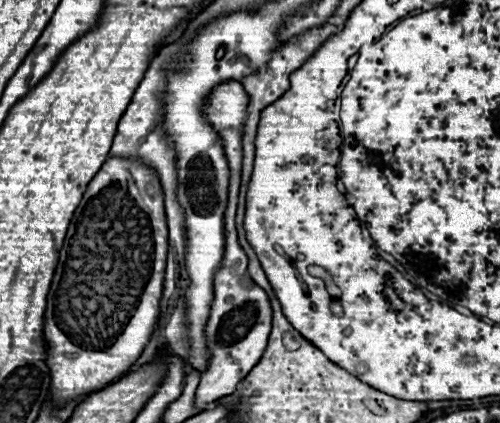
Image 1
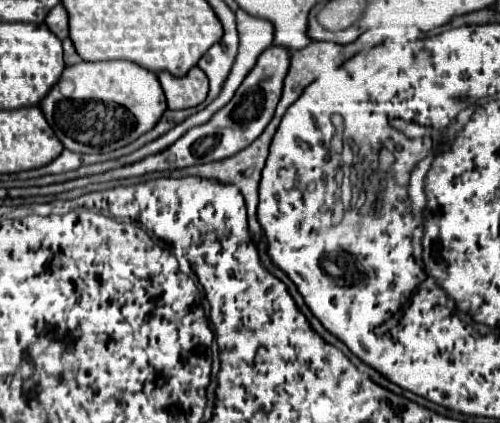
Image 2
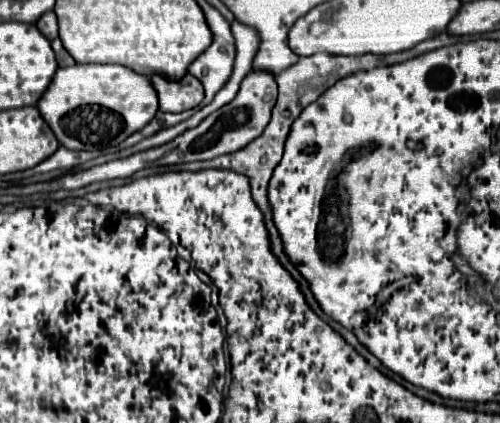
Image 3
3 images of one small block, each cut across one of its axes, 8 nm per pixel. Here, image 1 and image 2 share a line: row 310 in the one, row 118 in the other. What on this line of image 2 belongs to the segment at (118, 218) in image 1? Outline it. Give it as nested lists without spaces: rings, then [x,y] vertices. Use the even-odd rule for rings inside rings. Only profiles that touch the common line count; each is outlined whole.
[[[128,60],[80,62],[66,66],[62,78],[74,82],[74,94],[64,98],[58,84],[42,98],[40,108],[64,148],[78,154],[122,148],[156,126],[166,110],[166,98],[154,72]]]

